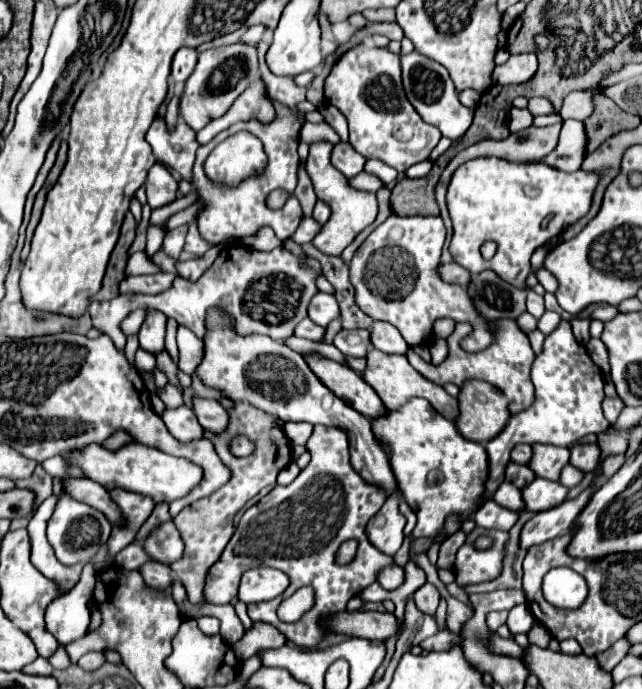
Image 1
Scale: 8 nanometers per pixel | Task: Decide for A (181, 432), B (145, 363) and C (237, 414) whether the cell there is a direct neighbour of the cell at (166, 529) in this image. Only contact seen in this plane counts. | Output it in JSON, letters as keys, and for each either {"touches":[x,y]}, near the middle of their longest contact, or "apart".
{"A":"apart","B":"apart","C":{"touches":[183,542]}}

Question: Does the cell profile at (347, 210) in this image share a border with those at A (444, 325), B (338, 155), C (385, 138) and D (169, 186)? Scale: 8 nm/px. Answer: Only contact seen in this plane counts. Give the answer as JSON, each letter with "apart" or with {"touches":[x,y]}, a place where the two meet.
{"A":"apart","B":{"touches":[334,166]},"C":"apart","D":"apart"}

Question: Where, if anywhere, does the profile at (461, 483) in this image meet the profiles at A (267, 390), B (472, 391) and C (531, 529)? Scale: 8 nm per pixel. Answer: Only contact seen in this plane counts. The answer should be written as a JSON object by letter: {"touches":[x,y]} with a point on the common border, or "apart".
{"A":{"touches":[386,452]},"B":{"touches":[466,437]},"C":"apart"}

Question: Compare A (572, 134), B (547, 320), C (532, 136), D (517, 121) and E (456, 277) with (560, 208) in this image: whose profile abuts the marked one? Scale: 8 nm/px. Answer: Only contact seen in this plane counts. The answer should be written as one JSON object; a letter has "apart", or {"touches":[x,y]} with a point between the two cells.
{"A":{"touches":[559,169]},"B":"apart","C":{"touches":[478,157]},"D":"apart","E":{"touches":[462,266]}}

